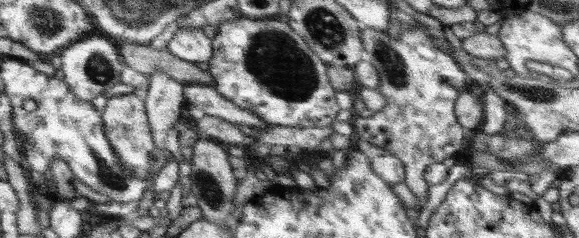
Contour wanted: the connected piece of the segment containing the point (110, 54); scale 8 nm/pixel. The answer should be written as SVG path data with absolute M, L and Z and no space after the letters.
M89 34L81 40L67 45L58 53L61 57L60 78L77 95L77 98L87 101L93 100L107 88L113 88L122 83L121 72L124 70L122 56L118 52L118 43L109 41L103 36Z

